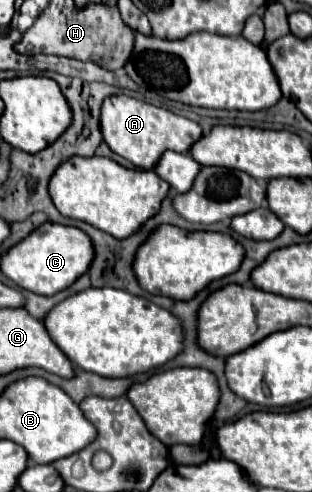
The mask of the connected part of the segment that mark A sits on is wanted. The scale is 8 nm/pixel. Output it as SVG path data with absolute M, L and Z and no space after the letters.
M112 95L102 101L100 133L104 143L108 143L108 147L116 155L128 159L140 169L152 169L166 149L186 153L190 145L200 139L202 129L194 121L182 115L176 115L168 109L138 101L128 95Z

